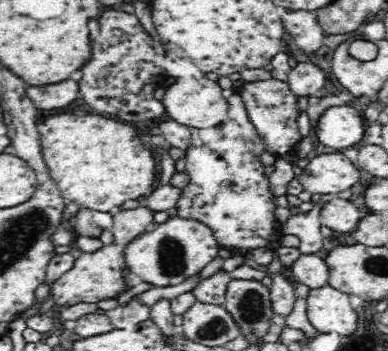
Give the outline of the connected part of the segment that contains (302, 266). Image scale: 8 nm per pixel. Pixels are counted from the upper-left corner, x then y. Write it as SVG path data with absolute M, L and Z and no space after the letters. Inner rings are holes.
M318 254L298 256L290 267L294 277L311 290L321 288L329 283L328 266Z

